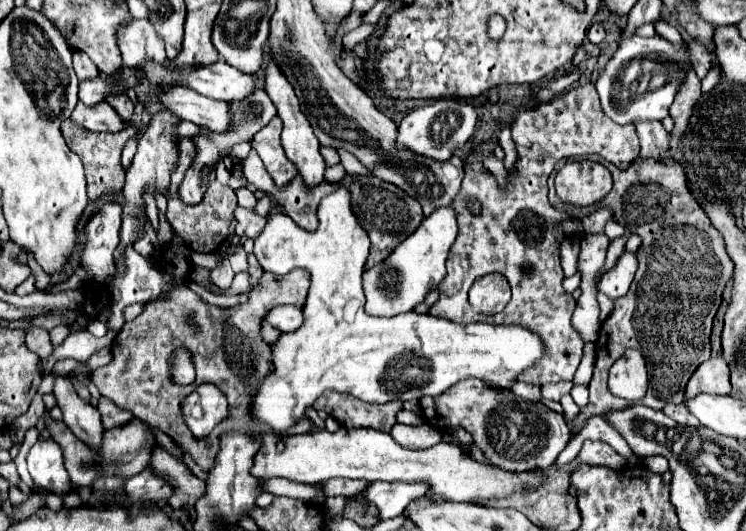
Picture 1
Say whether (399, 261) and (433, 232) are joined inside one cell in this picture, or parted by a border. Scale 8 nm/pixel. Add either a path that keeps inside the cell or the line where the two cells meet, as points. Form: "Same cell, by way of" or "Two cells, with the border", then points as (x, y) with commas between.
Same cell, by way of (429, 239)

